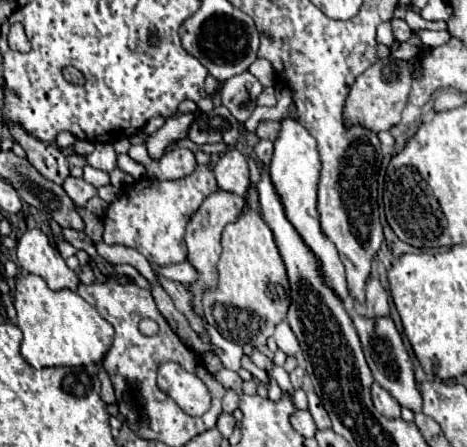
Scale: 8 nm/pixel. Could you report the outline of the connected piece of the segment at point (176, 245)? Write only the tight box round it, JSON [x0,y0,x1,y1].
[103,165,217,265]

